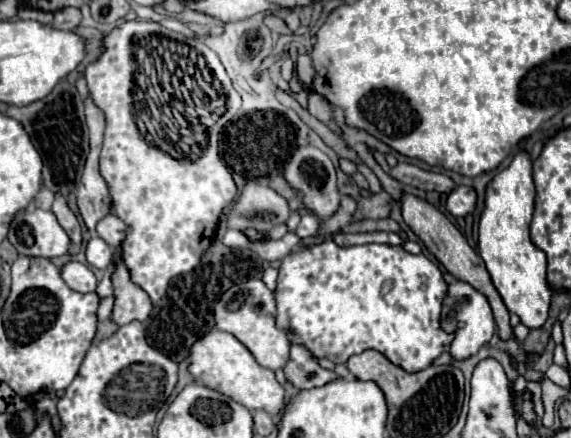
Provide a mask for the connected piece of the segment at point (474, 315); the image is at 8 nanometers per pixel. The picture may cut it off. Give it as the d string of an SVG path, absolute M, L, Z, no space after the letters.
M453 282L447 286L447 294L443 298L443 310L441 310L441 326L445 332L455 336L447 350L453 360L465 360L477 354L479 348L485 346L495 334L495 318L491 314L487 298L467 282Z

